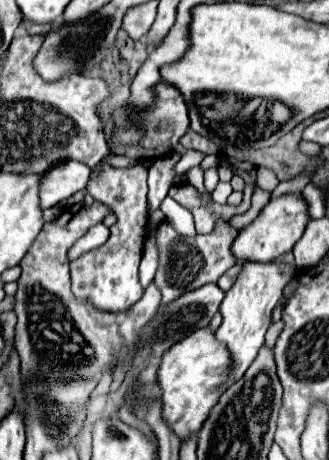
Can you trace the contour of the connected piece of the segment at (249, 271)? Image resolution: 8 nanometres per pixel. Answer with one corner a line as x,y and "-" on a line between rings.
271,262
271,264
243,264
243,272
239,274
239,282
233,284
233,288
225,294
221,302
221,316
223,322
215,332
215,338
219,342
225,342
229,354
231,354
231,370
229,378
223,384
225,388
233,386
237,380
243,378
245,370
255,360
259,348
263,346
265,332
271,324
271,310
277,306
277,302
283,296
285,284
293,278
295,268
285,262

